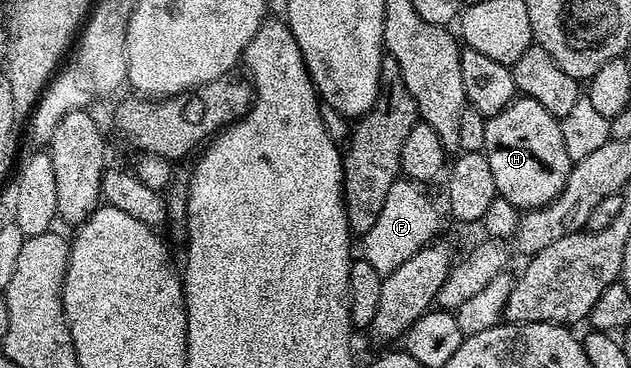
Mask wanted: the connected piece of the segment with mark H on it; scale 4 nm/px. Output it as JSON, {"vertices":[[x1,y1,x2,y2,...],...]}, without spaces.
{"vertices":[[522,96,513,99,506,108,498,111,498,115,487,118,486,143,482,152,490,163,490,171,494,174,494,187,497,194,521,211,550,204,562,191,574,164,566,151,558,118,550,115,550,111,542,107,542,103,534,103,534,99]]}

